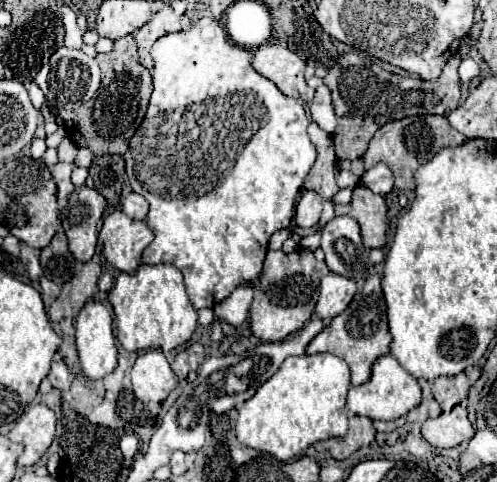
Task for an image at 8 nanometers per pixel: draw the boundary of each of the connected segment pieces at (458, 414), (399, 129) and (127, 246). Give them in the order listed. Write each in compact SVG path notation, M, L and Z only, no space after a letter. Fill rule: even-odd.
M453 406L449 412L443 412L439 418L429 418L421 430L423 438L435 448L453 448L461 442L473 438L475 428L467 418L465 406Z
M411 116L411 118L403 118L403 120L395 120L391 124L385 124L383 128L379 128L375 132L375 136L369 142L369 148L363 156L365 160L365 170L369 170L371 166L379 164L379 162L387 162L389 168L395 174L395 188L397 190L415 190L415 170L429 162L441 148L453 148L453 146L461 146L467 138L453 130L447 122L445 116Z
M113 212L103 220L103 228L99 230L99 238L103 240L103 255L109 264L113 264L121 272L135 272L141 264L143 250L153 242L153 232L145 222L131 220L123 212Z

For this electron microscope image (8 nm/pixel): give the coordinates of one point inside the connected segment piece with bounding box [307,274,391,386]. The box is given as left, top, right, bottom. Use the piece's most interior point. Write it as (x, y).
(359, 335)

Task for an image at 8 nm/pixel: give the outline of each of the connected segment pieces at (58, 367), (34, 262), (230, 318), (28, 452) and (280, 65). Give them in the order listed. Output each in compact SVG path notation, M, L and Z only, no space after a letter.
M55 360L55 362L53 362L49 380L51 380L51 384L53 384L55 388L59 388L59 390L69 390L69 386L71 386L71 374L69 374L69 370L67 370L67 366L65 366L63 360Z
M21 244L19 260L21 260L21 264L27 268L31 282L39 282L39 278L41 278L39 252L33 250L33 248L29 248L29 246L25 246L25 244Z
M239 286L225 302L219 302L213 310L219 320L229 322L231 326L241 326L249 318L251 302L253 302L253 288Z
M29 404L9 430L7 438L25 446L17 466L33 466L51 446L55 436L55 414L45 404Z
M263 44L253 52L251 66L271 80L285 96L291 96L301 102L309 102L313 98L313 90L307 86L303 78L305 62L291 52L287 46L279 44Z

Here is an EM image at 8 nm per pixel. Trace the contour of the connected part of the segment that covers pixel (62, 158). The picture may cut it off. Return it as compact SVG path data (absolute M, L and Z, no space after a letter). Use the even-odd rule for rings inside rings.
M65 138L65 140L59 144L57 152L59 152L59 162L73 162L78 153L78 146L69 140L69 138Z

